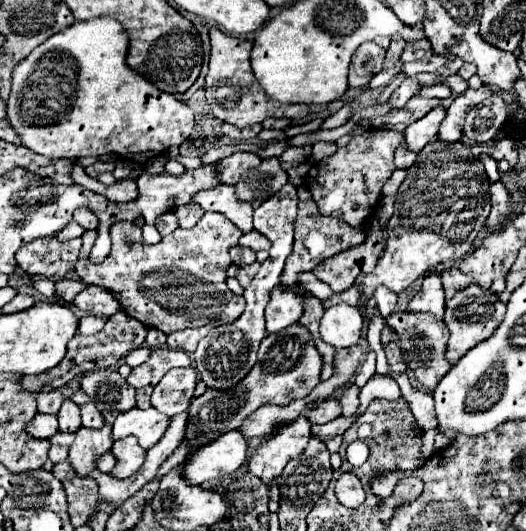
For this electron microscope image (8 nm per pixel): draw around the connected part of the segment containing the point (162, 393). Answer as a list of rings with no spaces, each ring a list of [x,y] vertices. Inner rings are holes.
[[[174,368],[162,376],[152,394],[152,406],[170,418],[186,412],[194,388],[198,382],[198,374],[194,368]]]

